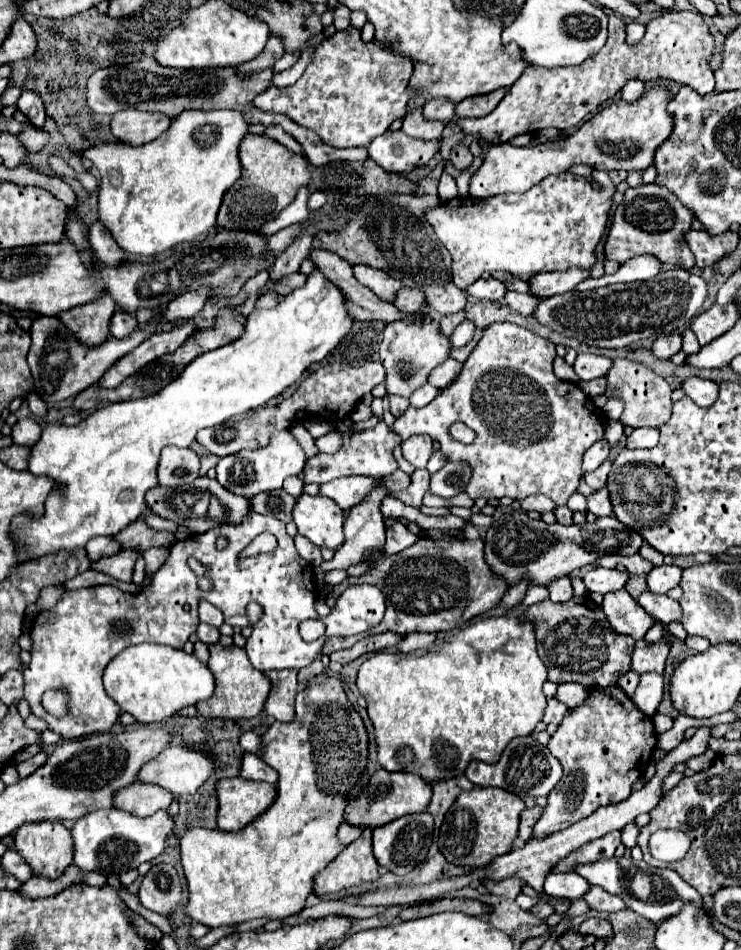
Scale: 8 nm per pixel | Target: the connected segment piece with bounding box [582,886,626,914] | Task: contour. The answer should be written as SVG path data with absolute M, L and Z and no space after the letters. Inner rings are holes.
M590 886L588 894L582 896L582 900L586 900L586 904L596 910L596 912L604 912L604 914L612 914L618 910L624 910L624 900L616 898L612 894L608 894L606 890L600 890L598 886Z

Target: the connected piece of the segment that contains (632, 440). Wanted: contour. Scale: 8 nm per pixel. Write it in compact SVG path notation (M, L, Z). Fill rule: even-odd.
M634 428L626 438L626 448L652 448L658 442L658 430L652 428Z

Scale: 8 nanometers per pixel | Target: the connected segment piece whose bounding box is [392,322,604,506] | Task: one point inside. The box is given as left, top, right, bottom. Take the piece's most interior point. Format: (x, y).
(532, 428)

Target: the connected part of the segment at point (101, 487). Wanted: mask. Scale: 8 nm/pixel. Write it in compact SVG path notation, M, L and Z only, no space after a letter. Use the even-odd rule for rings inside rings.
M314 270L308 276L304 288L284 296L284 300L276 308L254 310L248 316L246 330L238 340L202 354L200 358L190 362L184 368L184 372L160 392L138 400L106 404L104 408L98 408L96 412L86 416L76 426L48 424L42 430L40 440L32 446L28 458L28 472L36 476L48 476L56 482L56 486L44 502L42 516L32 516L26 512L12 518L10 526L12 536L16 538L18 562L38 560L60 550L72 552L76 548L84 548L86 542L94 536L116 536L124 526L132 524L148 508L144 496L150 488L158 486L156 468L160 450L164 446L186 448L194 442L198 430L216 426L224 420L230 420L266 404L270 398L296 384L302 378L302 374L310 368L310 364L320 362L326 354L330 354L338 346L338 342L350 332L350 328L352 320L344 310L344 296L338 288L332 286L332 282L324 278L324 274Z

